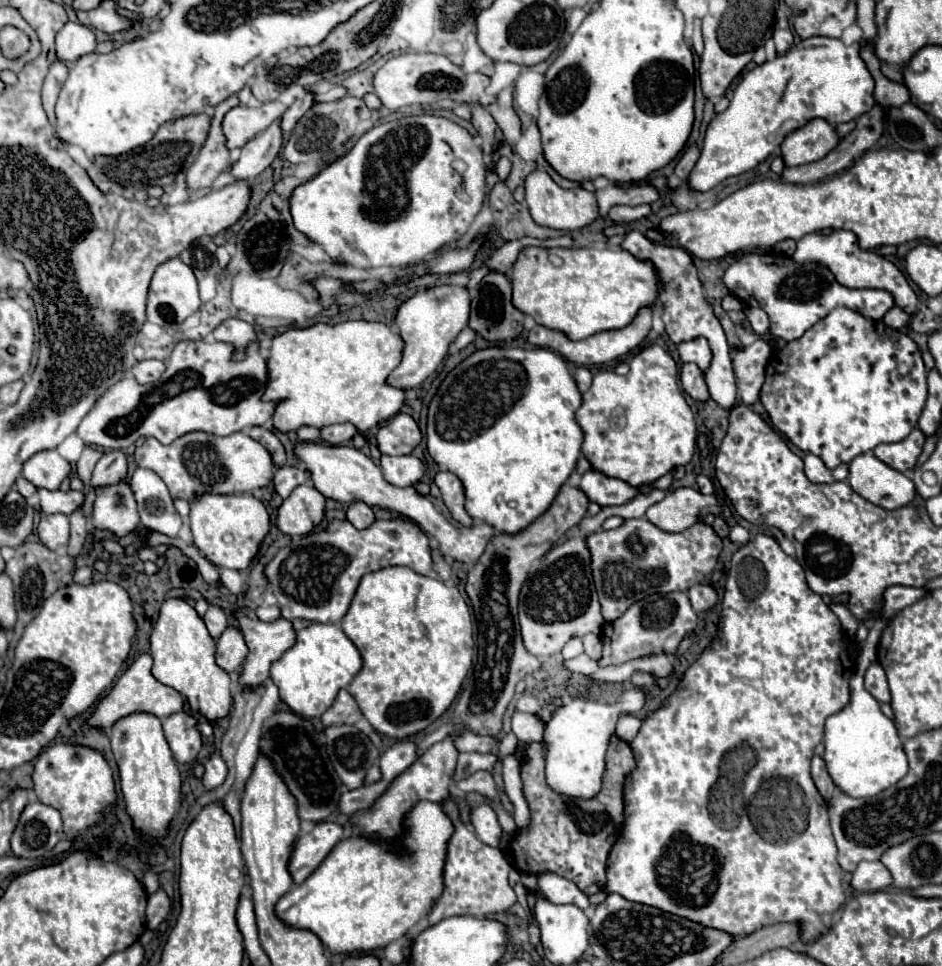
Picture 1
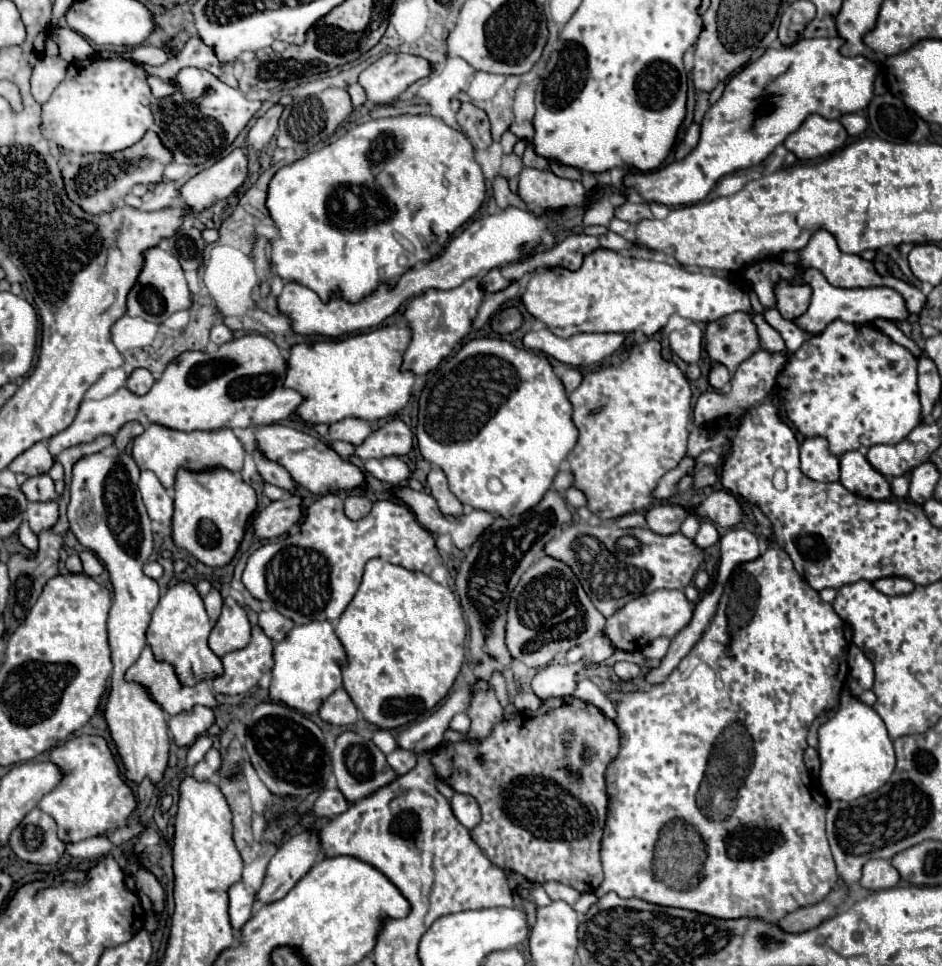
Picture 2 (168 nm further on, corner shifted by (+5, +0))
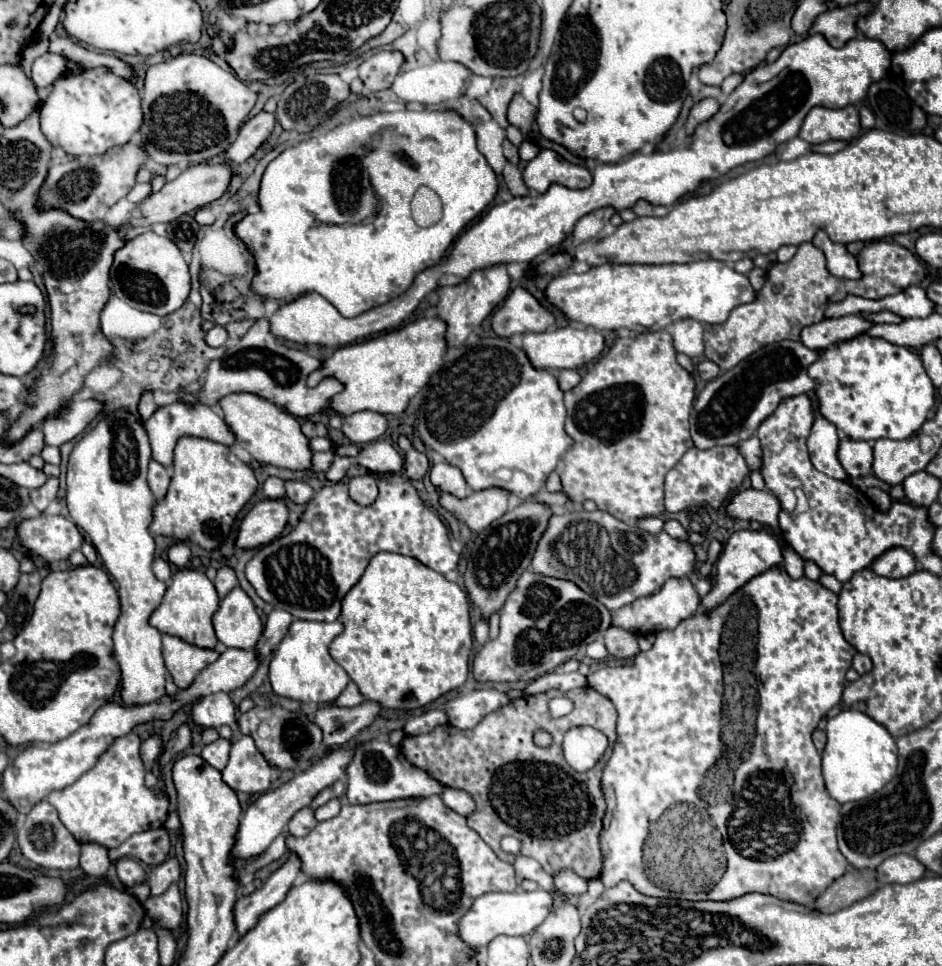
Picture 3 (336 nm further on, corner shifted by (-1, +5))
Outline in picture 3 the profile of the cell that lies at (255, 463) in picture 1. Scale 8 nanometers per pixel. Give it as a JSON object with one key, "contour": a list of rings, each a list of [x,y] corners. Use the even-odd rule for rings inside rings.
{"contour":[[[170,402],[166,406],[160,406],[146,422],[146,432],[150,436],[150,444],[152,444],[152,458],[156,462],[160,462],[162,466],[170,466],[172,464],[172,452],[174,452],[174,446],[176,446],[176,440],[180,436],[198,436],[198,438],[206,438],[206,440],[214,440],[214,442],[220,442],[220,444],[226,444],[226,446],[232,446],[234,442],[234,436],[232,432],[228,432],[228,426],[224,424],[224,420],[214,412],[210,410],[208,406],[196,402],[196,404],[186,404],[186,402]]]}

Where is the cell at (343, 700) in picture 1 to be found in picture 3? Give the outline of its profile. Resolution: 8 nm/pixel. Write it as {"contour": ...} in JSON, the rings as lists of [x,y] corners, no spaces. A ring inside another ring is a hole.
{"contour":[[[350,682],[348,686],[346,686],[346,690],[336,698],[336,702],[334,704],[338,704],[338,706],[358,706],[358,704],[362,704],[362,700],[364,700],[364,696],[360,694],[360,690],[358,690],[358,686],[354,684],[354,682]]]}

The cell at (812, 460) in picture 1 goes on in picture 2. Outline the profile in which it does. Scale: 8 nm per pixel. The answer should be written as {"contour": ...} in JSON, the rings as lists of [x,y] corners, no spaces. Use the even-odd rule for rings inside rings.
{"contour":[[[822,437],[806,439],[800,447],[800,463],[802,473],[814,481],[838,481],[840,479],[840,463],[828,451],[828,441]]]}

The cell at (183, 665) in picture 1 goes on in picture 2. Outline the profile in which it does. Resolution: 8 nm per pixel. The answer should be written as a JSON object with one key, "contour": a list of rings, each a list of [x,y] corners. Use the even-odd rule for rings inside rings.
{"contour":[[[178,583],[170,587],[164,597],[160,597],[152,613],[152,621],[146,635],[148,635],[148,645],[154,651],[154,657],[158,661],[170,663],[182,685],[196,685],[198,681],[210,681],[224,673],[222,661],[208,647],[210,631],[212,631],[212,625],[208,621],[208,615],[204,611],[204,603],[198,591],[190,583]]]}

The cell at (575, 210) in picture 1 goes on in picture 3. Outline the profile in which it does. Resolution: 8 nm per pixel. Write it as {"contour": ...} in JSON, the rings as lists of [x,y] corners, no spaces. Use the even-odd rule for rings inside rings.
{"contour":[[[540,150],[540,154],[524,168],[524,182],[528,188],[544,194],[550,184],[588,188],[592,184],[592,174],[584,166],[570,164],[554,150]]]}

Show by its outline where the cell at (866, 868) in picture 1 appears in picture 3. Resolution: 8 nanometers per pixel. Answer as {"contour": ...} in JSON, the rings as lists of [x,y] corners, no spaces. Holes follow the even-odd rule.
{"contour":[[[908,854],[908,856],[890,856],[888,860],[884,860],[884,864],[880,864],[880,868],[876,868],[876,872],[880,884],[892,882],[908,884],[922,878],[926,868],[912,854]]]}

